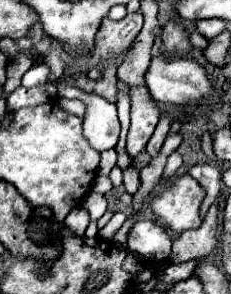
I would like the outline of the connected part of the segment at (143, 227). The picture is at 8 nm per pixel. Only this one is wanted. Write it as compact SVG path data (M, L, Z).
M152 220L136 222L126 238L126 246L130 252L140 254L146 260L166 260L172 250L172 240L166 230L160 228Z

